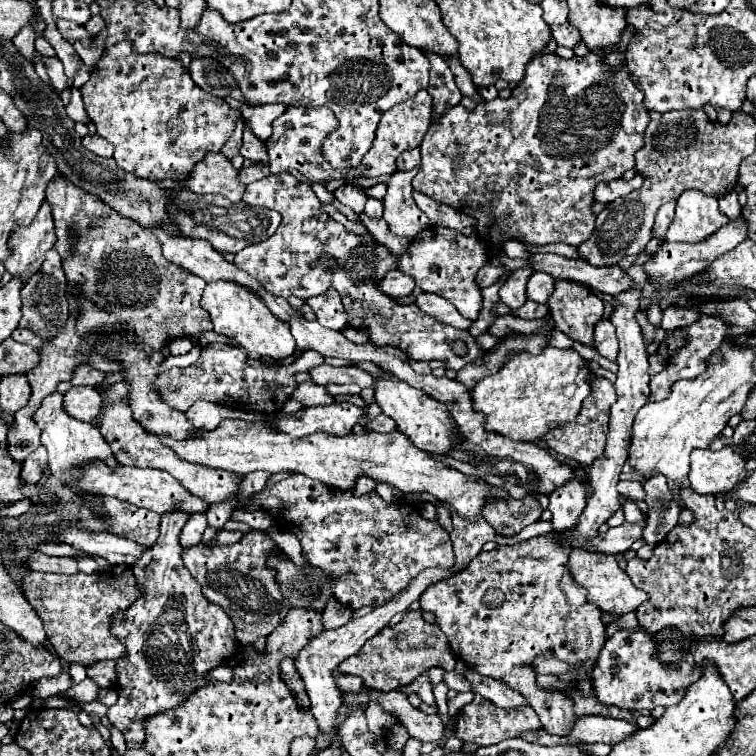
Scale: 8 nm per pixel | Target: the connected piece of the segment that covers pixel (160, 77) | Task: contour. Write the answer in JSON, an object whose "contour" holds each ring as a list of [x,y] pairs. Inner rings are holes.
{"contour":[[[130,41],[112,45],[104,51],[100,63],[92,69],[90,81],[80,89],[88,117],[94,121],[98,135],[114,145],[114,159],[118,167],[150,181],[184,181],[190,177],[190,169],[194,169],[194,165],[202,161],[208,151],[218,153],[222,149],[222,145],[234,133],[236,121],[242,113],[240,109],[232,109],[224,99],[218,99],[194,85],[188,69],[180,59],[168,59],[158,53],[140,55],[134,53],[132,47],[134,45],[130,45]]]}

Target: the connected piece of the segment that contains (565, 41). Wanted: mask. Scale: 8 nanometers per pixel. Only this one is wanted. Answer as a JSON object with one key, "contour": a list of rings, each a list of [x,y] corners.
{"contour":[[[566,23],[566,25],[552,25],[550,31],[552,31],[552,37],[556,39],[558,45],[564,45],[564,47],[574,49],[574,45],[580,41],[578,31],[570,23]]]}

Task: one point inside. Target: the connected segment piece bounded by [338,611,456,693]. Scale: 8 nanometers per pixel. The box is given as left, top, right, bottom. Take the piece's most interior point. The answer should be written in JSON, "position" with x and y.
{"position":[397,655]}

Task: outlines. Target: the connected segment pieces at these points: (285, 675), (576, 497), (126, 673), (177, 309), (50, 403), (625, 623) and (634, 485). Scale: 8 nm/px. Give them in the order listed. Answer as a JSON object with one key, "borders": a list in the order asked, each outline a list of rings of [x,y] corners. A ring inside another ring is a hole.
{"borders":[[[[286,659],[286,661],[282,663],[282,679],[284,679],[284,683],[290,687],[290,691],[296,695],[298,703],[308,707],[308,705],[310,705],[310,699],[306,697],[306,689],[304,689],[304,685],[302,685],[302,679],[300,679],[300,675],[298,675],[292,659]]],[[[574,469],[574,477],[570,483],[558,487],[550,495],[550,511],[552,511],[552,529],[556,533],[570,531],[578,523],[582,509],[586,507],[586,491],[582,479],[586,479],[584,469]]],[[[166,513],[162,515],[160,523],[160,537],[154,547],[150,547],[136,563],[134,563],[134,577],[138,585],[142,587],[142,597],[128,609],[120,611],[114,617],[112,623],[112,633],[126,645],[128,655],[118,661],[118,683],[116,689],[120,693],[118,703],[108,709],[108,721],[112,727],[122,731],[126,737],[128,749],[138,749],[144,745],[144,721],[148,715],[164,711],[168,707],[180,705],[194,687],[202,685],[206,681],[206,671],[230,663],[236,653],[240,653],[238,639],[234,635],[234,625],[232,619],[226,615],[226,611],[202,595],[200,585],[192,579],[188,569],[182,563],[182,545],[178,541],[180,531],[184,523],[188,521],[186,513]]],[[[60,175],[48,183],[46,201],[52,207],[58,235],[56,251],[62,255],[68,287],[78,285],[84,297],[122,317],[138,335],[138,343],[162,349],[168,339],[212,329],[208,313],[200,307],[206,281],[166,261],[158,237]],[[70,229],[76,231],[76,239],[70,237]]],[[[62,393],[48,395],[40,403],[40,407],[34,411],[34,421],[42,429],[42,445],[48,449],[48,463],[50,463],[52,475],[84,499],[90,493],[86,489],[78,487],[78,469],[92,465],[94,461],[102,461],[102,463],[114,467],[114,465],[118,465],[118,461],[98,429],[94,429],[90,423],[82,423],[74,417],[68,417],[68,413],[62,409],[62,397],[64,397]]],[[[634,613],[622,615],[622,617],[620,617],[616,623],[608,625],[608,627],[606,627],[606,635],[610,637],[614,631],[618,631],[618,629],[624,629],[624,627],[638,627],[638,621],[636,621],[636,615],[634,615]]],[[[620,481],[620,483],[618,483],[618,491],[620,491],[622,495],[630,497],[632,501],[644,501],[644,497],[646,497],[644,487],[642,487],[642,483],[638,483],[638,481]]]]}

